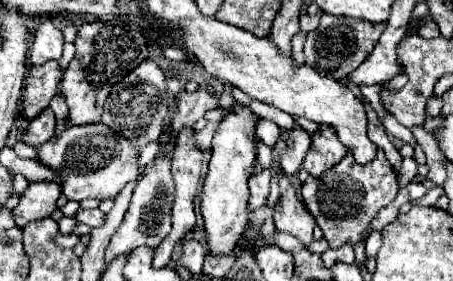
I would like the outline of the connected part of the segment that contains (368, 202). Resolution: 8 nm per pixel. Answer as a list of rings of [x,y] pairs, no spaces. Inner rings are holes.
[[[380,148],[376,158],[366,166],[356,164],[352,154],[348,152],[344,160],[340,160],[328,172],[324,172],[322,176],[308,176],[302,184],[302,200],[308,206],[310,214],[316,218],[316,224],[322,228],[324,238],[330,242],[330,248],[336,248],[344,242],[360,242],[378,210],[388,206],[396,198],[396,194],[396,170],[390,166]]]

